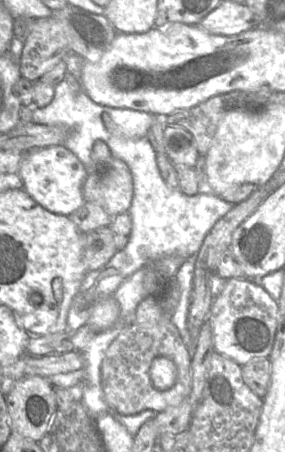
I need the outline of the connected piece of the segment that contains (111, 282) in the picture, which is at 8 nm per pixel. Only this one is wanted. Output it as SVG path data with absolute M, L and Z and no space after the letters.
M64 78L55 86L54 97L48 105L32 107L31 118L32 122L38 124L68 127L70 134L63 145L72 151L85 167L91 167L91 152L94 142L102 140L110 148L112 157L123 160L132 174L133 198L128 210L132 219L132 230L129 240L126 246L118 250L104 266L88 272L84 277L81 285L83 285L83 289L86 289L84 298L86 306L91 306L101 298L112 296L124 280L151 261L167 256L180 256L187 259L191 255L196 255L208 232L234 206L205 187L200 186L199 193L187 196L179 188L172 189L165 183L157 165L155 152L148 139L148 131L155 118L155 115L151 113L97 104L91 100L85 91L74 91Z

